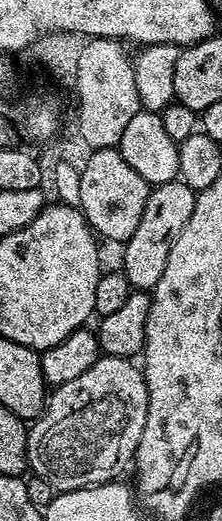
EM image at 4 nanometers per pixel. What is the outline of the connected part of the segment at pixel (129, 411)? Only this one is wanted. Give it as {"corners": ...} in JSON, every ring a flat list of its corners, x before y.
{"corners":[[102,355,92,365,92,369,80,373,80,377,68,381,68,385,60,385,49,392,46,401,46,410,33,420,28,427,28,461,27,468,32,472,33,478,48,481,55,492,75,491,81,487,94,487,97,483,112,483,119,478,118,475,125,467,129,468,134,462,134,454,140,445,140,433,144,433,144,421,148,417,148,389,146,388,146,377,141,366,133,367,135,364,128,359,121,359,115,355]]}

